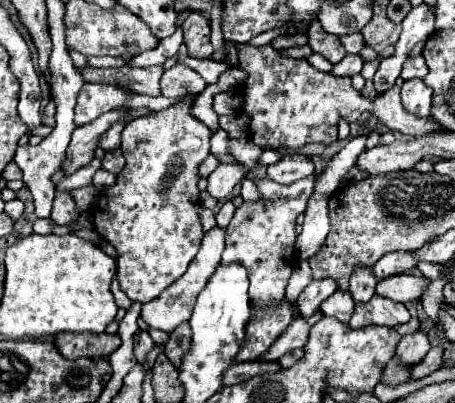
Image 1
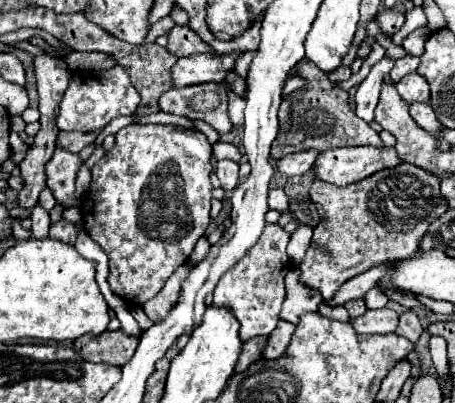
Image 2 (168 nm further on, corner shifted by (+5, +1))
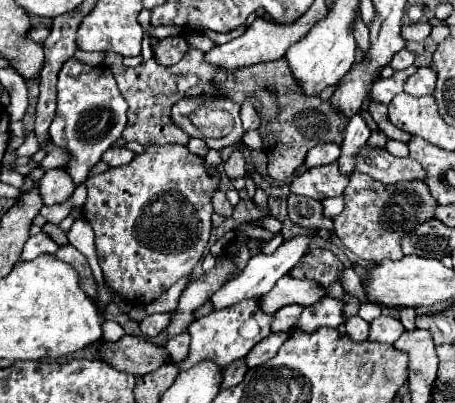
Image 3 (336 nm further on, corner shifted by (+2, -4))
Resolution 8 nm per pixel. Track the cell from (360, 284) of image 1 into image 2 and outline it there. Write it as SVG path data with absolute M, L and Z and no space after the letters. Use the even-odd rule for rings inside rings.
M363 298L345 302L345 308L347 308L347 312L349 312L351 318L357 318L357 316L361 316L361 314L367 312L367 306L365 306L365 300L363 300Z

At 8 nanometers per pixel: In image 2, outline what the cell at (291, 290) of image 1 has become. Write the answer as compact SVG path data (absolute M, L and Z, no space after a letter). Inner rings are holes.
M279 320L277 327L273 330L273 334L269 334L269 346L265 348L265 358L267 360L275 360L281 358L289 346L291 336L296 326L285 320Z

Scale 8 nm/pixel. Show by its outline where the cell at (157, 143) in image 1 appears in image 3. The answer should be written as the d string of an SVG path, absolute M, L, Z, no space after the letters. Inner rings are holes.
M164 145L164 147L148 147L146 153L142 155L136 155L132 163L128 165L122 165L122 167L110 167L108 171L100 173L100 175L94 175L88 179L86 183L86 189L88 189L88 197L86 197L86 203L82 207L82 217L92 225L94 233L96 233L96 251L98 251L98 261L100 261L100 269L104 273L104 281L110 289L114 289L118 295L122 295L124 299L128 299L132 305L148 305L152 303L154 299L158 299L168 287L172 287L178 279L186 277L192 273L194 265L202 259L204 255L204 249L208 245L208 239L210 239L210 229L212 229L212 197L214 193L218 191L220 187L220 177L218 175L208 175L206 173L206 167L204 167L204 159L190 153L186 147L180 147L180 145Z

